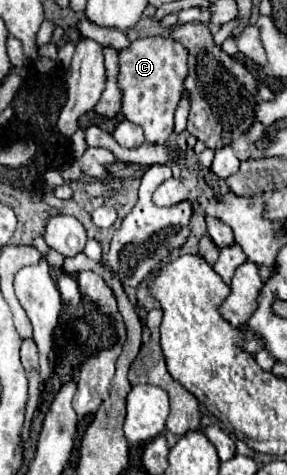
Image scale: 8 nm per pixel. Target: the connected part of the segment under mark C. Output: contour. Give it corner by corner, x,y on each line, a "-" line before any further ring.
160,34
160,36
146,36
132,40
128,48
120,50
118,62
118,86
122,92
122,114
126,120
142,126
146,134
146,142
150,144
164,144
174,130
174,112
184,94
184,80
188,74
188,50
180,46
180,42

